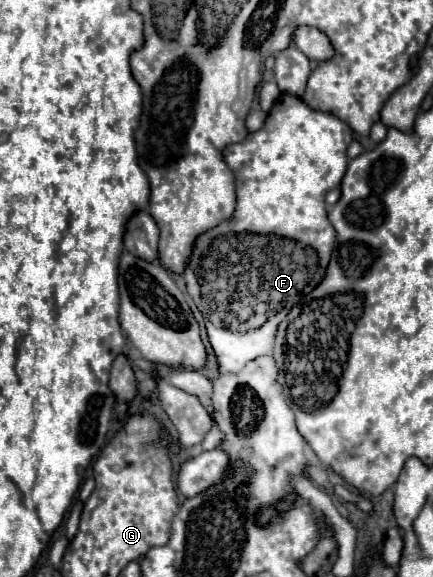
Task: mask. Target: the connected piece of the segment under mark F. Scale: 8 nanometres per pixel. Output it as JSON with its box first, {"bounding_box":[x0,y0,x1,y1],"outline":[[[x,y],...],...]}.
{"bounding_box":[184,94,352,374],"outline":[[[282,94],[282,98],[274,104],[274,108],[268,114],[266,126],[258,132],[248,134],[248,138],[242,144],[230,144],[224,150],[224,160],[226,164],[234,170],[236,174],[236,196],[238,196],[238,204],[236,204],[236,212],[232,218],[228,218],[224,224],[208,230],[206,234],[202,234],[196,244],[194,244],[194,252],[190,258],[190,264],[184,270],[184,280],[188,286],[188,294],[192,296],[192,300],[196,302],[198,310],[204,316],[206,322],[206,330],[208,330],[208,338],[210,344],[218,356],[218,364],[220,364],[220,374],[226,372],[238,372],[242,370],[242,366],[262,354],[270,354],[272,346],[274,346],[274,338],[276,338],[276,328],[278,324],[288,316],[288,312],[306,296],[310,294],[310,290],[314,290],[314,286],[318,286],[318,282],[322,282],[322,278],[326,276],[326,268],[330,262],[330,254],[334,250],[334,238],[336,238],[336,230],[332,228],[330,220],[328,220],[328,210],[326,210],[326,194],[328,190],[340,186],[344,174],[346,174],[346,166],[348,166],[348,156],[346,150],[352,142],[352,130],[348,124],[344,124],[342,120],[338,120],[336,116],[328,114],[328,112],[318,112],[312,110],[304,100],[294,98],[290,94]]]}

